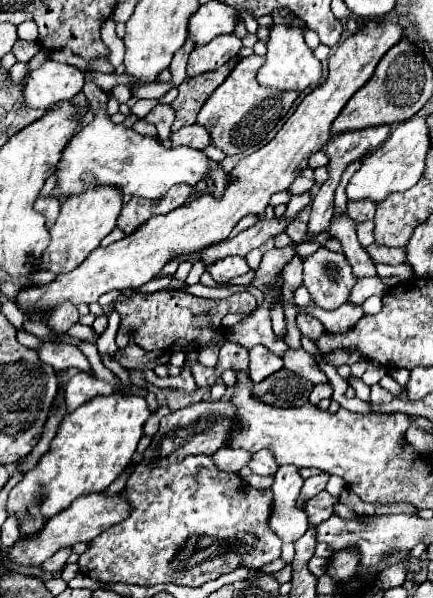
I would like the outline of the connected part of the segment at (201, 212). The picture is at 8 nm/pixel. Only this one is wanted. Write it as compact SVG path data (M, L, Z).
M369 19L363 27L349 35L337 49L329 55L329 75L327 79L315 87L295 109L295 113L285 121L273 141L265 147L255 151L253 155L239 161L233 169L233 181L225 187L225 195L215 199L213 195L199 195L191 203L167 213L149 219L143 227L139 227L129 237L121 241L95 249L87 261L83 261L75 271L61 273L49 285L35 285L27 287L19 293L17 305L23 311L49 311L63 301L73 303L95 303L103 293L121 291L127 287L141 287L143 283L151 281L161 267L179 255L189 255L191 251L201 251L219 239L227 239L231 229L243 219L247 213L259 215L269 205L269 199L277 191L285 191L295 177L307 167L307 161L313 153L317 153L327 139L331 137L331 123L341 113L345 103L371 79L377 63L381 57L403 37L403 27L397 23L385 23L377 19Z

